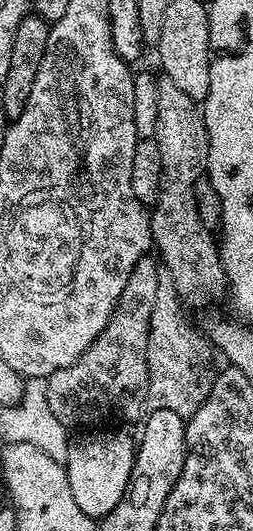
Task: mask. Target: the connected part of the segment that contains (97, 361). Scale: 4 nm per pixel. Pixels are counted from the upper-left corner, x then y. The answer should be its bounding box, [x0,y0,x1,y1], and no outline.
[46,257,160,428]

